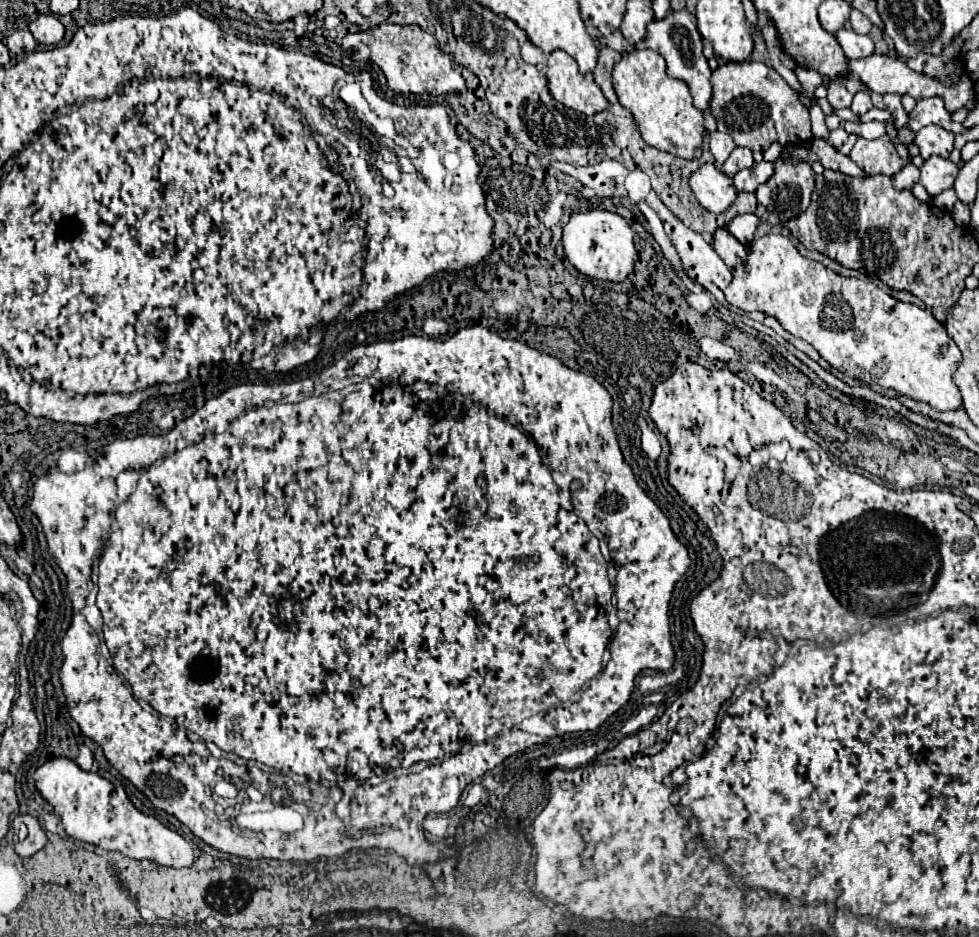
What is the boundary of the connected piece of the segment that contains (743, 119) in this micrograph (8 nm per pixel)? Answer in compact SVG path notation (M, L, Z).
M727 62L719 64L717 70L711 74L711 84L713 84L713 100L709 102L709 110L717 120L717 130L729 134L737 146L745 146L751 150L761 150L765 152L771 142L779 140L781 144L791 142L791 144L807 144L811 142L811 122L809 122L809 110L799 102L799 96L793 92L793 88L767 64L763 62Z

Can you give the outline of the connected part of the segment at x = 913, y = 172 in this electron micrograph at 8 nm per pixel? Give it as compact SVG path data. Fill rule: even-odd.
M907 164L905 168L901 168L901 172L897 172L897 176L891 176L891 180L897 190L911 188L915 182L919 182L919 168L913 164Z

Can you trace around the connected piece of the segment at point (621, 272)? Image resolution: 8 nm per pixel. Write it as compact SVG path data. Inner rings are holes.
M589 210L573 214L571 220L563 226L563 248L567 260L585 276L599 278L607 282L623 282L633 272L635 246L631 226L613 212L607 210Z

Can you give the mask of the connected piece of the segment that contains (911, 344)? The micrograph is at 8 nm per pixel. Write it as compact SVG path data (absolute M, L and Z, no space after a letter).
M767 234L759 240L753 240L747 246L747 252L749 254L743 262L743 268L733 270L733 282L725 290L729 304L745 312L759 310L777 318L787 332L809 342L833 368L845 376L857 378L859 382L893 388L897 394L927 402L941 412L959 410L963 406L961 392L951 380L953 372L961 364L961 350L947 334L945 326L933 318L931 310L899 302L871 280L843 278L827 270L823 264L801 256L791 240L781 234Z

